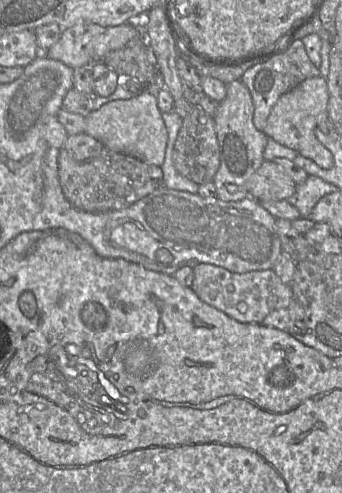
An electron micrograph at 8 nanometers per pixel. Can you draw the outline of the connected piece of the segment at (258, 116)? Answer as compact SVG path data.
M294 40L291 48L283 54L277 55L265 62L255 64L241 76L240 80L248 88L253 105L254 126L263 131L270 112L277 100L285 93L308 78L320 76L319 69L309 59L302 40Z

